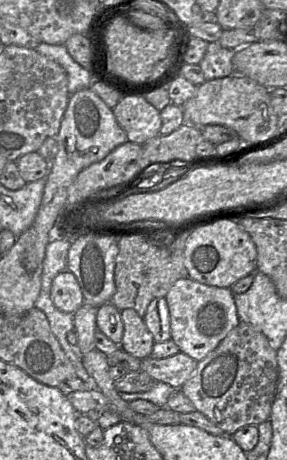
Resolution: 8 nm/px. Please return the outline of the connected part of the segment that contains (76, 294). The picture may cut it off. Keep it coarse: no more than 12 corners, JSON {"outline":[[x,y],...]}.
{"outline":[[67,269],[53,279],[51,299],[74,314],[85,302]]}

